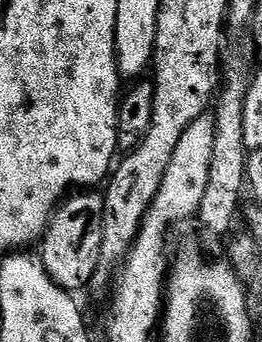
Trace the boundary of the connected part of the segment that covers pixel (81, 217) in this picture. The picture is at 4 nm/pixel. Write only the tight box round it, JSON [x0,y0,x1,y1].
[39,192,104,292]

